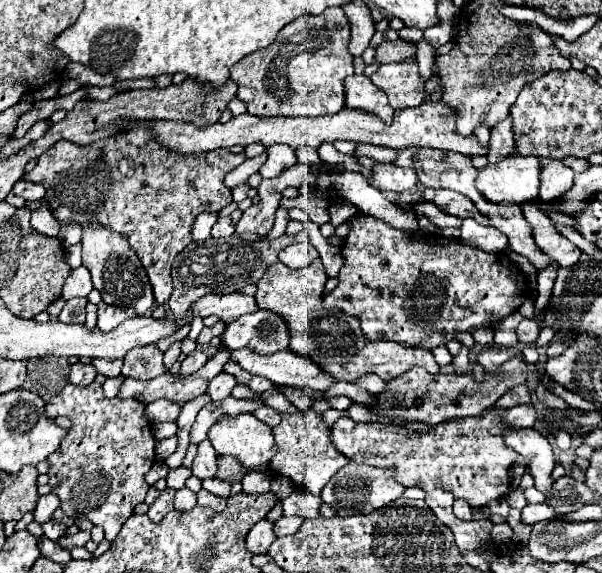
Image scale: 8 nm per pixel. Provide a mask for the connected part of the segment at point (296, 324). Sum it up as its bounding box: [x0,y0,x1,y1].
[256,261,440,381]

